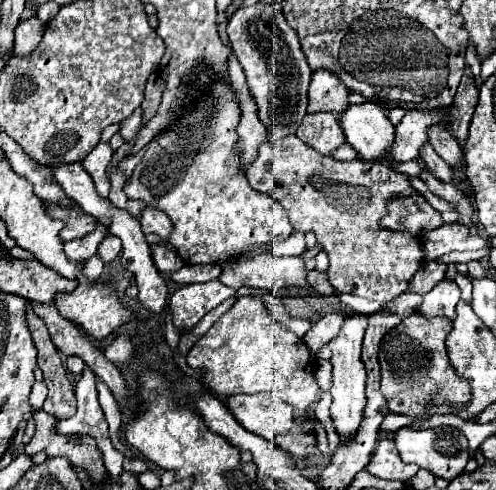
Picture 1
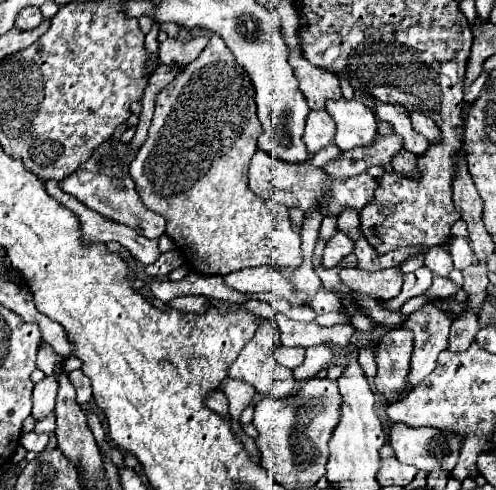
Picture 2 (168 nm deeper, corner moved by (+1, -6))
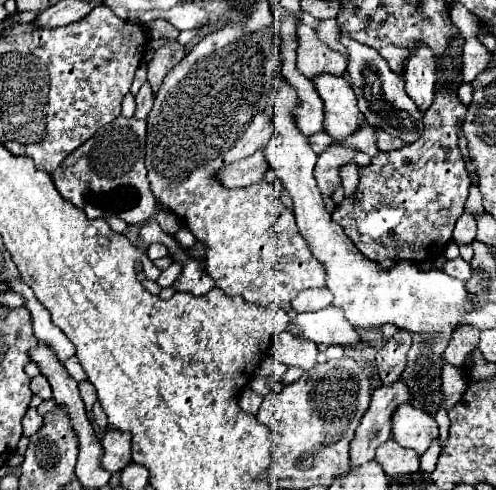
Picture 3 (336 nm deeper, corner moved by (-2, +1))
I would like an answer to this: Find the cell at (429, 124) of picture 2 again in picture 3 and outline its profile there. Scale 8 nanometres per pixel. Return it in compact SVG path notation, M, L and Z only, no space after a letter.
M428 47L412 51L404 71L404 81L408 97L418 105L422 113L426 113L432 105L436 85L436 59L432 59L432 51Z

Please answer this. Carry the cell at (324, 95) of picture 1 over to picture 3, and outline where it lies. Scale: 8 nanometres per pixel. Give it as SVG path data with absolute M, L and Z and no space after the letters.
M304 23L298 25L298 49L296 49L296 69L310 81L322 73L342 77L346 73L346 59L322 45L316 31Z

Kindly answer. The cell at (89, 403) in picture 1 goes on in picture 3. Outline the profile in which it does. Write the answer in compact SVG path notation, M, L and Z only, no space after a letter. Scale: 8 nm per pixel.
M30 407L22 419L22 427L24 427L24 435L26 437L32 437L38 429L42 429L42 417L38 415L38 411L34 407Z

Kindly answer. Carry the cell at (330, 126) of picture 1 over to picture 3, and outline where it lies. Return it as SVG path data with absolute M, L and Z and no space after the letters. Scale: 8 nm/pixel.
M288 13L282 15L280 19L280 27L282 27L282 57L284 57L284 65L282 65L282 75L288 79L290 85L294 85L300 93L300 113L296 113L296 125L300 125L300 131L304 135L314 135L324 131L324 105L320 95L316 93L312 81L308 81L298 69L296 69L296 45L298 41L294 39L296 33L296 25L298 21L294 17L290 17Z

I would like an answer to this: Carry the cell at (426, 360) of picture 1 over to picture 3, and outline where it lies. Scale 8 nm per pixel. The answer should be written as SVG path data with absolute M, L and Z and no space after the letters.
M398 331L376 351L376 369L382 385L394 383L406 369L406 355L412 345L412 335L408 331Z

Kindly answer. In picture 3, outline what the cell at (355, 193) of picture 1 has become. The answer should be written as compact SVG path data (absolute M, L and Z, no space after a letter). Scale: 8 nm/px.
M258 151L252 157L246 157L242 161L236 161L224 167L222 173L218 173L218 177L220 177L220 183L228 187L250 187L264 181L264 175L268 169L270 165L264 157L264 151Z

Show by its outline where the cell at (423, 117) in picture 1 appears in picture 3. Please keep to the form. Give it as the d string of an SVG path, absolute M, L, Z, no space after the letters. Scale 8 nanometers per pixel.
M330 145L320 157L318 157L318 163L316 163L316 169L314 169L314 175L316 175L316 181L318 181L318 189L322 193L322 197L332 197L336 187L342 183L340 179L340 169L342 165L350 163L360 151L358 149L350 149L350 147L344 147L344 145Z

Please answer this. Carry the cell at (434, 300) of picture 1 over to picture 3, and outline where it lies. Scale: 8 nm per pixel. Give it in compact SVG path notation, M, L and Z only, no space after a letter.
M402 377L392 385L382 385L374 389L368 411L364 413L356 435L350 443L352 465L362 465L374 459L378 445L392 437L392 413L400 403L410 401L408 381Z

